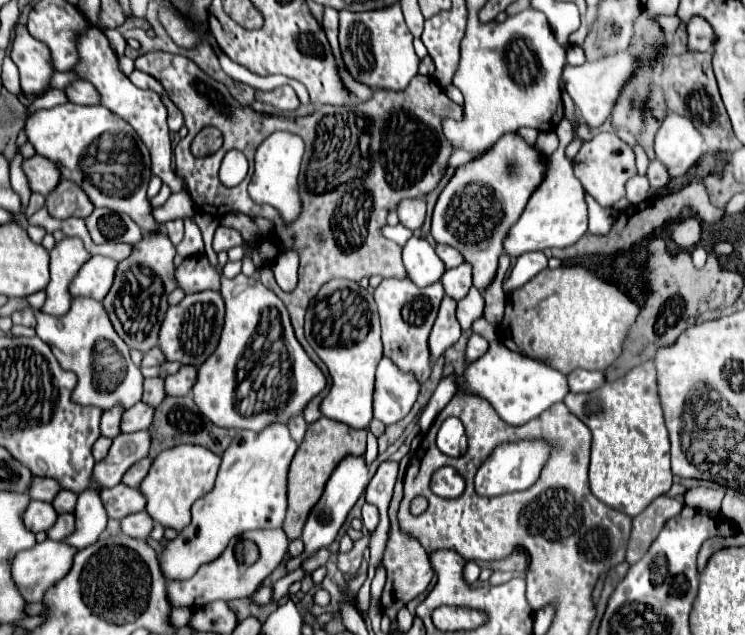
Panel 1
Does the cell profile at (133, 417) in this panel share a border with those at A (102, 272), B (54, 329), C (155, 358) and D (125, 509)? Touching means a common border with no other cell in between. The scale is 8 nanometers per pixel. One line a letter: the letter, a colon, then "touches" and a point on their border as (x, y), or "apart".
A: apart
B: touches (134, 404)
C: apart
D: apart

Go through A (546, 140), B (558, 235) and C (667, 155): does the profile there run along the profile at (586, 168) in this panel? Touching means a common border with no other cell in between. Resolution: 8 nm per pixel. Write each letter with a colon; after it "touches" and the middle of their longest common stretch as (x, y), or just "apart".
A: apart
B: touches (577, 178)
C: apart

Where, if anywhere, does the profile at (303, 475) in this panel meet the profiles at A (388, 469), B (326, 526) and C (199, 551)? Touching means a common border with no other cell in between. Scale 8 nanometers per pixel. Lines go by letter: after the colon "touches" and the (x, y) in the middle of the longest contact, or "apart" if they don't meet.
A: apart
B: touches (324, 488)
C: touches (287, 487)

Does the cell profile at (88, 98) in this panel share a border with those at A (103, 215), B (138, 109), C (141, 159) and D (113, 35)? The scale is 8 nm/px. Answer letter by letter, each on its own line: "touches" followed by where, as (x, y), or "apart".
A: apart
B: touches (95, 88)
C: touches (83, 104)
D: apart

